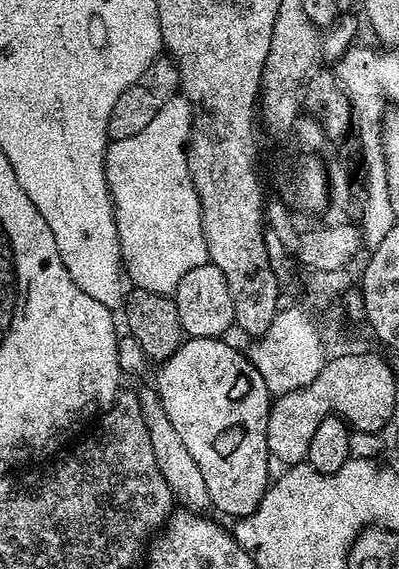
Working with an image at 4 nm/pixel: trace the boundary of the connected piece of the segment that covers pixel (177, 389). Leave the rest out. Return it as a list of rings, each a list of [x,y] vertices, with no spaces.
[[[188,338],[168,359],[158,364],[159,372],[155,375],[153,386],[159,393],[159,400],[169,421],[173,421],[173,429],[177,429],[177,437],[185,441],[189,457],[197,461],[197,469],[201,469],[201,477],[205,477],[205,489],[211,498],[211,507],[227,515],[242,517],[257,509],[269,486],[267,418],[271,412],[273,396],[250,358],[223,342],[227,341],[222,338]]]

